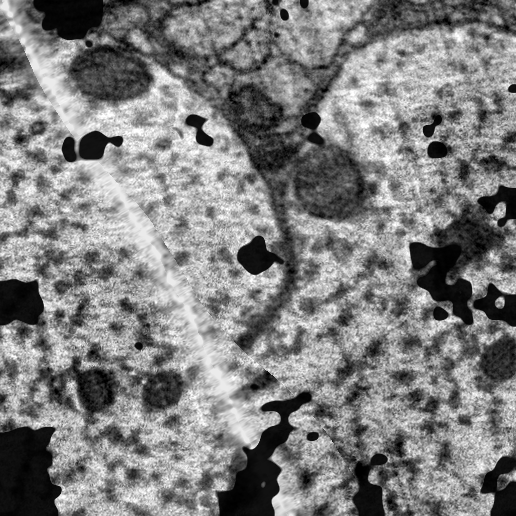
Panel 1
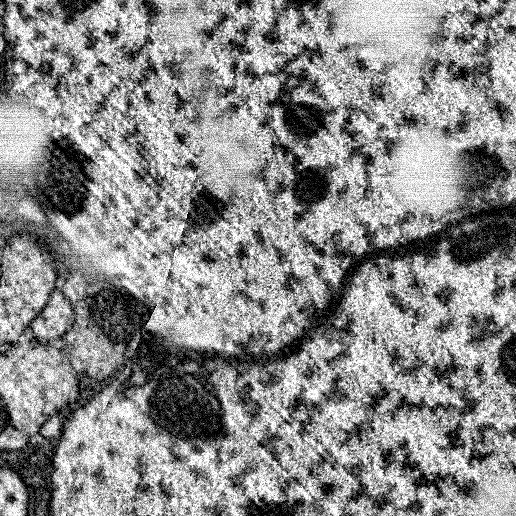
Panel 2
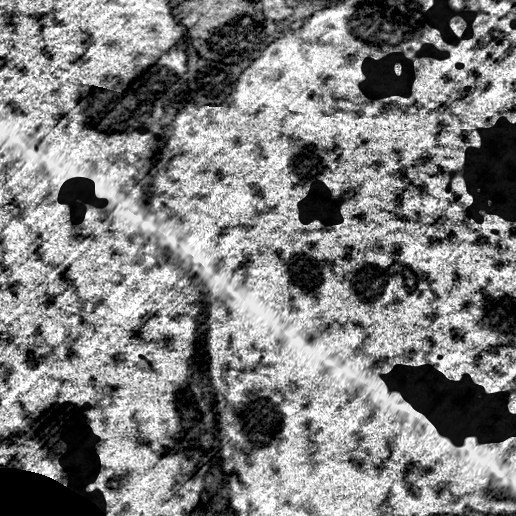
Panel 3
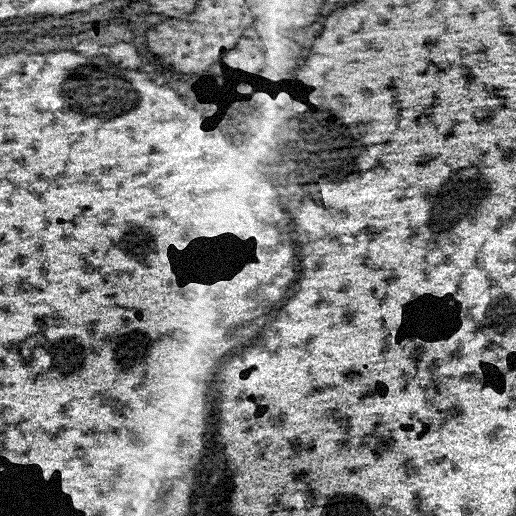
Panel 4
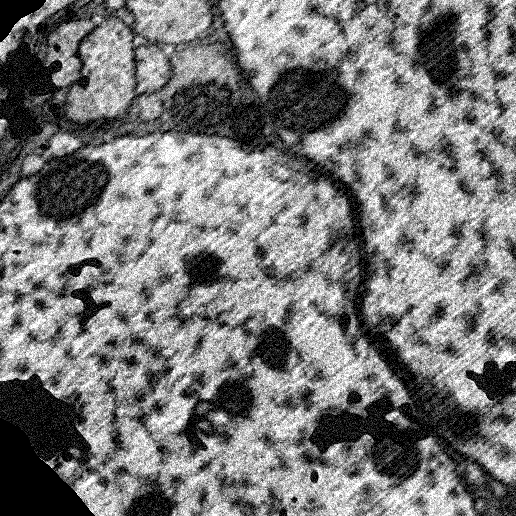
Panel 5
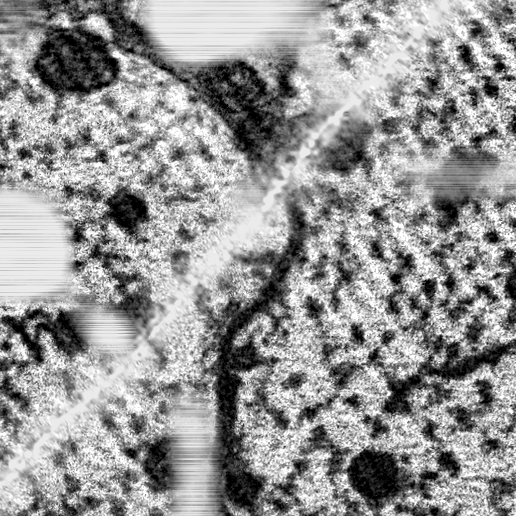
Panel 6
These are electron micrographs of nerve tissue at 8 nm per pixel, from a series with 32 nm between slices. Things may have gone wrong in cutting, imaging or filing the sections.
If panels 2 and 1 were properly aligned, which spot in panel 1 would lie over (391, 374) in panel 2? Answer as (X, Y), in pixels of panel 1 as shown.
(321, 391)

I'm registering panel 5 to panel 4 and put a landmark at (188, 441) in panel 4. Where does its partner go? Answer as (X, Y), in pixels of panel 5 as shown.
(390, 389)

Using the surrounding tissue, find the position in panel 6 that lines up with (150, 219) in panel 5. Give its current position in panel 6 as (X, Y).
(118, 138)

